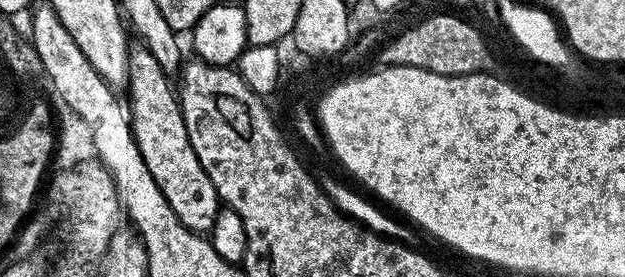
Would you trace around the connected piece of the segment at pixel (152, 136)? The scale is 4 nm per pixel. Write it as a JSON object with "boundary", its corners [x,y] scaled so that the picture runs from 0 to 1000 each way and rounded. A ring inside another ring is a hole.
{"boundary":[[[235,166],[208,173],[206,235],[200,339],[210,354],[210,477],[216,484],[219,538],[226,538],[226,567],[232,567],[232,596],[238,596],[238,625],[245,625],[245,653],[251,653],[251,682],[264,697],[264,726],[270,726],[277,769],[283,769],[283,798],[306,834],[334,841],[341,798],[347,798],[354,722],[347,682],[341,682],[341,653],[334,653],[328,610],[322,610],[315,552],[309,552],[293,397],[277,314],[274,329],[275,289],[259,260],[251,209]]]}

